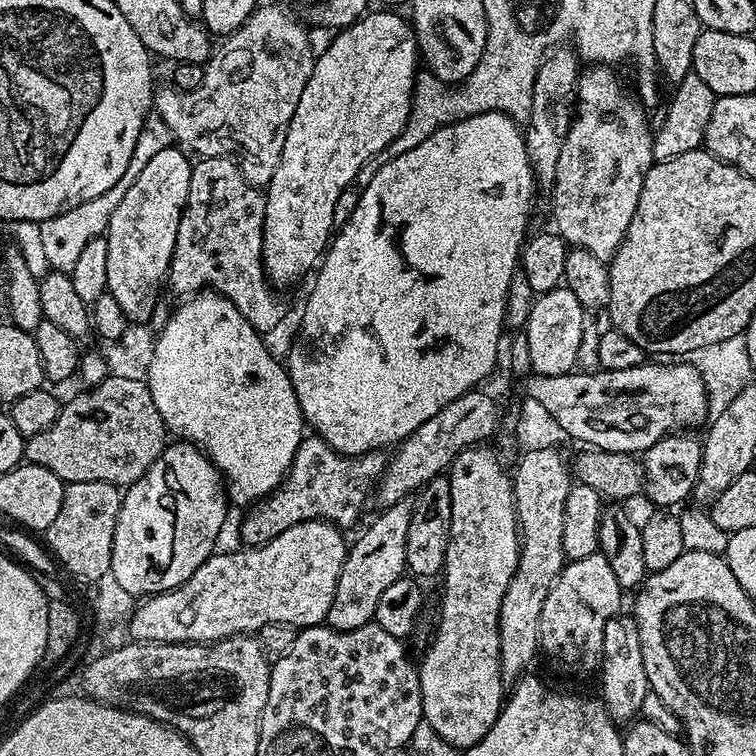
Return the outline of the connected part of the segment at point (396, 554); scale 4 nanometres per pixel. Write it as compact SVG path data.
M406 499L383 509L379 513L381 516L356 541L351 541L348 557L344 559L342 574L338 578L338 590L334 590L334 602L330 602L327 627L345 632L373 623L378 598L382 598L383 592L399 576L405 575L406 534L410 534L412 506L413 501Z

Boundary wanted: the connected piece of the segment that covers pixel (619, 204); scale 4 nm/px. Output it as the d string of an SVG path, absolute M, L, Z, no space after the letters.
M588 66L580 73L580 83L576 86L576 111L568 137L562 142L562 154L558 154L556 181L550 193L552 199L552 220L554 231L572 248L590 250L594 258L611 261L620 243L630 230L634 210L638 210L638 198L646 174L652 169L653 129L648 129L648 120L640 109L641 101L624 89L622 81L616 77L617 69L612 66Z

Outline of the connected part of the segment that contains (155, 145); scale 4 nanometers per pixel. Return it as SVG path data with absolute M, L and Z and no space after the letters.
M149 114L144 119L144 125L138 134L138 142L134 142L134 154L130 154L130 166L126 166L126 174L122 174L122 178L118 178L118 182L114 182L114 186L110 186L106 194L98 194L98 198L90 198L90 202L82 202L54 218L39 221L40 252L48 259L49 269L69 274L74 270L76 260L86 247L86 242L90 242L90 238L98 238L107 233L108 223L114 214L114 209L118 207L118 202L122 202L126 190L134 186L134 178L142 174L142 170L150 163L150 158L158 154L158 150L166 150L173 140L170 126L166 126L166 122L160 116Z

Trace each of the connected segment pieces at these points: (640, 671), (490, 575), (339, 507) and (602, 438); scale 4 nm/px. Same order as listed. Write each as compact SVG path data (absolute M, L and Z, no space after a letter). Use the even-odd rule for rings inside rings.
M618 614L614 618L610 618L610 622L606 622L606 630L602 633L602 654L604 659L602 667L599 669L600 676L600 692L602 703L605 709L612 715L613 720L617 722L632 722L641 715L643 710L643 702L650 691L648 679L646 678L646 662L642 662L642 642L638 638L638 626L636 625L635 615Z
M473 446L465 448L457 454L452 461L450 471L447 473L450 482L450 538L446 546L446 562L442 573L444 580L444 593L440 596L440 621L436 624L436 633L432 636L432 645L424 656L424 661L419 661L418 671L420 673L420 689L422 690L422 710L426 722L450 742L450 746L458 749L466 749L482 742L486 734L494 726L501 708L504 707L506 699L506 682L500 673L500 611L502 610L502 598L506 594L506 586L510 586L510 578L514 578L518 558L520 557L520 524L516 520L516 499L512 493L512 476L504 469L504 464L491 452L488 446Z
M305 435L283 482L255 507L245 511L248 513L240 524L243 543L248 546L265 544L282 534L282 530L290 530L290 526L298 526L298 522L307 520L326 520L341 530L348 530L359 518L364 503L373 495L384 474L385 463L383 451L344 456L334 451L321 436Z
M645 362L629 370L596 372L571 372L566 375L538 375L532 373L522 382L525 397L538 400L550 415L558 422L569 439L576 439L581 444L604 449L607 452L642 454L664 436L677 430L686 430L696 426L709 415L706 386L701 374L693 363L651 364Z

